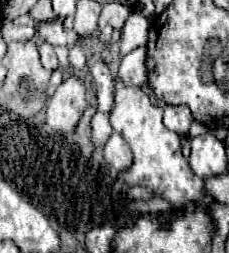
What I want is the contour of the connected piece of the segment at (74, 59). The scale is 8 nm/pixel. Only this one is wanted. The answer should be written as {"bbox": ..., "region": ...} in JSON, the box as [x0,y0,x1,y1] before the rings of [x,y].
{"bbox":[69,46,85,70],"region":[[[75,46],[69,50],[69,64],[73,66],[73,70],[81,70],[85,66],[85,54],[81,46]]]}

